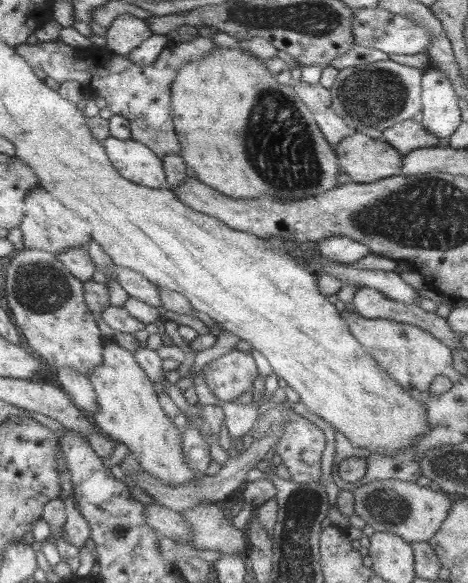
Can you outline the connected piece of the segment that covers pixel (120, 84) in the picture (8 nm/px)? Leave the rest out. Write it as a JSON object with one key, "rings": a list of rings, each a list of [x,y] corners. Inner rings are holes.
{"rings":[[[198,34],[195,39],[181,43],[181,46],[166,45],[157,60],[147,66],[139,66],[128,58],[106,51],[107,66],[101,64],[101,56],[95,60],[97,66],[97,92],[100,98],[106,100],[113,115],[121,115],[130,122],[131,139],[143,143],[159,158],[168,154],[181,154],[182,150],[173,124],[172,100],[170,86],[176,72],[187,62],[198,59],[211,52],[219,44],[212,37]]]}

